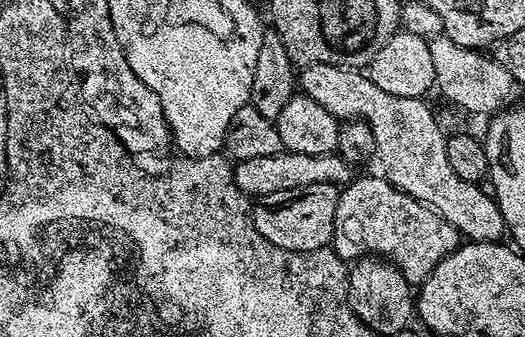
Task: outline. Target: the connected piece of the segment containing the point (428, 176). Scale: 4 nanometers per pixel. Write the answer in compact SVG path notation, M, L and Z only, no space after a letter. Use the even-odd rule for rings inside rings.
M331 64L300 67L299 90L339 120L366 122L375 136L375 158L381 161L383 177L407 196L432 208L457 229L462 239L501 242L506 237L503 212L497 199L484 185L463 180L451 168L445 147L446 131L441 131L425 98L391 96L391 92L383 92L379 84L372 82L368 73Z

